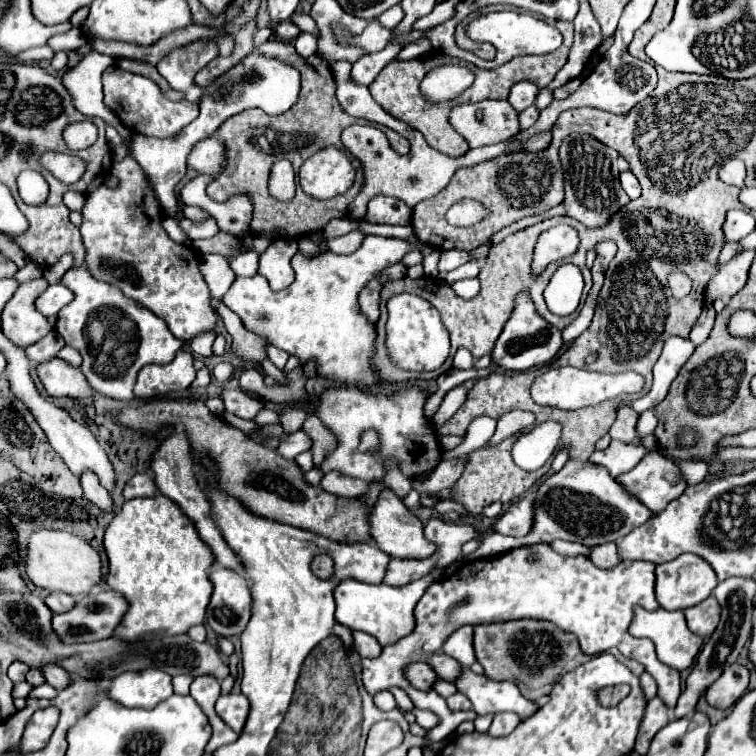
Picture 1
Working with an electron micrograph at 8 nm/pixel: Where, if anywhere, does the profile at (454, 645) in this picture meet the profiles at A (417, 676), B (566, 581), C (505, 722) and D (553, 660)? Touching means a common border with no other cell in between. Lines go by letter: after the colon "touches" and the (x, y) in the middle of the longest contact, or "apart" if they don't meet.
A: apart
B: touches (454, 631)
C: apart
D: touches (473, 645)

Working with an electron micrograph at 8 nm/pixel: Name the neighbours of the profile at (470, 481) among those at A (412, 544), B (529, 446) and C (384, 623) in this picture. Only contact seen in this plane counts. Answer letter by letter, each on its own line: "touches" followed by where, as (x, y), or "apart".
A: apart
B: touches (512, 455)
C: apart

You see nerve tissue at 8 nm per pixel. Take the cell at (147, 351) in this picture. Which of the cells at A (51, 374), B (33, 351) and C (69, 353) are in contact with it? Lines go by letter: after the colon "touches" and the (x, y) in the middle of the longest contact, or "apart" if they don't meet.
A: touches (87, 379)
B: touches (60, 335)
C: touches (78, 352)

